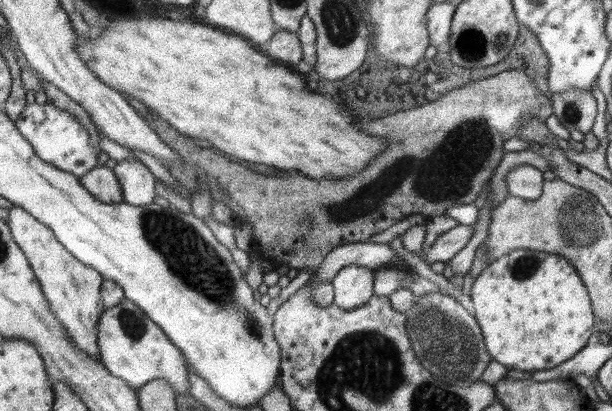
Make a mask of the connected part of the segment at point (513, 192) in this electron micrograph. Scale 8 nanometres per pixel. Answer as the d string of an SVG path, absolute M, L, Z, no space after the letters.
M529 164L518 165L514 169L510 169L504 177L506 192L510 196L536 200L542 194L544 184L542 174L541 170Z

